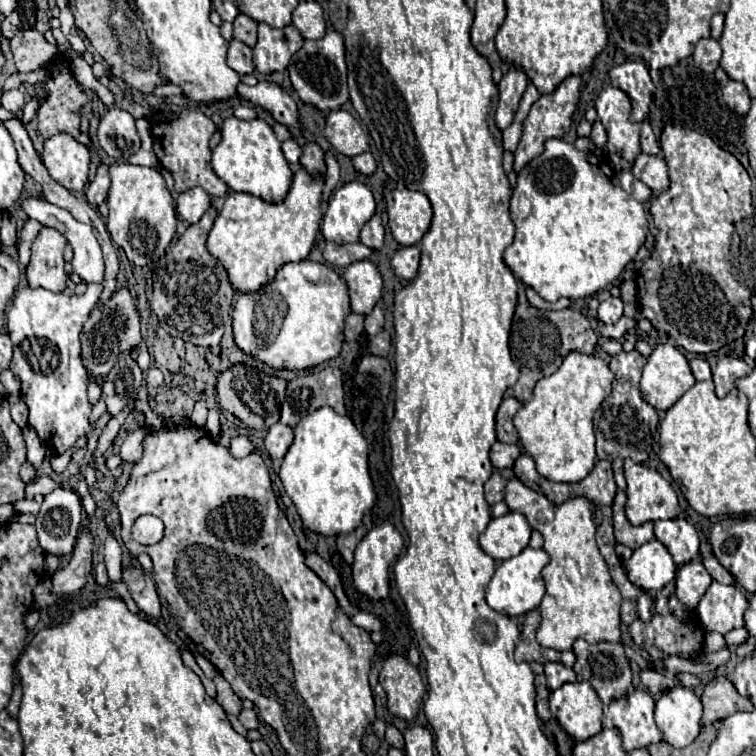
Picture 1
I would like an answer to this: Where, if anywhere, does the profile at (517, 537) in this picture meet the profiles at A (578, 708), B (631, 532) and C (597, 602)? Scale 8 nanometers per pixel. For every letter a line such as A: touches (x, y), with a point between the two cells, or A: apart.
A: apart
B: apart
C: touches (524, 517)

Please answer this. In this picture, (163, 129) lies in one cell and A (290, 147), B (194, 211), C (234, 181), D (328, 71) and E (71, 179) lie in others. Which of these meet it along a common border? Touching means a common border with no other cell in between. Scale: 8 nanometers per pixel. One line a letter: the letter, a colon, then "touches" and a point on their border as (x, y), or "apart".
A: apart
B: touches (195, 187)
C: touches (216, 173)
D: apart
E: apart

